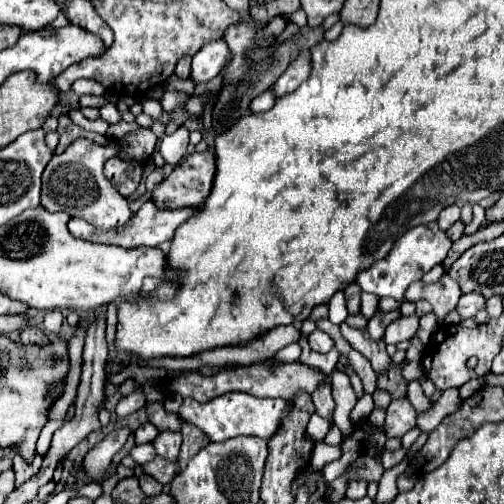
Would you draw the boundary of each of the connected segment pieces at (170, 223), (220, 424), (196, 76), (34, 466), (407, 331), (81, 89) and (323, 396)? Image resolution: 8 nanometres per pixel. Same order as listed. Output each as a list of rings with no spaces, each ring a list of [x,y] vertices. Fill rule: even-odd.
[[[146,202],[144,206],[134,214],[132,220],[126,222],[124,228],[116,228],[116,230],[98,230],[94,228],[92,224],[88,224],[86,220],[82,218],[72,218],[68,222],[68,230],[72,236],[76,238],[82,238],[82,240],[90,240],[90,242],[100,242],[100,244],[115,244],[116,246],[121,246],[122,248],[138,248],[141,246],[158,246],[162,242],[168,242],[176,228],[186,222],[192,214],[196,214],[196,208],[180,208],[180,210],[162,210],[162,208],[156,208],[154,202]]]
[[[234,392],[234,394],[218,396],[204,404],[184,398],[182,406],[178,408],[178,416],[184,422],[190,422],[196,428],[200,428],[210,442],[224,442],[234,436],[258,436],[268,440],[278,430],[282,416],[286,416],[286,408],[290,408],[290,404],[288,400],[282,398],[256,398],[256,396],[246,396],[244,392]]]
[[[224,38],[208,42],[192,58],[192,76],[190,76],[190,80],[194,84],[212,80],[214,76],[218,76],[224,70],[224,66],[228,64],[230,58],[232,58],[232,52],[230,52]]]
[[[18,456],[12,458],[14,462],[14,474],[16,474],[16,486],[24,484],[26,480],[30,480],[34,474],[38,474],[40,466],[42,466],[42,456],[34,456],[34,462],[32,464],[22,464],[22,460],[18,460]]]
[[[400,316],[398,320],[394,320],[384,334],[384,342],[386,344],[398,344],[402,340],[408,340],[416,334],[418,330],[418,316]]]
[[[78,80],[78,82],[72,84],[72,90],[74,90],[78,96],[82,96],[82,94],[104,96],[104,94],[106,94],[106,90],[104,90],[98,82],[94,82],[94,80]]]
[[[327,375],[326,380],[312,392],[312,400],[316,406],[316,412],[324,418],[332,418],[332,410],[334,410],[334,400],[332,400],[332,380],[331,376]]]

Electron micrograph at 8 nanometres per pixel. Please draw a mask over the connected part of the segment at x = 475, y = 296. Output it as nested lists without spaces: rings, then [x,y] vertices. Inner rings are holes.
[[[470,292],[470,294],[462,294],[456,308],[462,318],[470,318],[470,316],[476,316],[476,312],[484,308],[484,304],[486,304],[484,296],[480,296],[478,292]]]

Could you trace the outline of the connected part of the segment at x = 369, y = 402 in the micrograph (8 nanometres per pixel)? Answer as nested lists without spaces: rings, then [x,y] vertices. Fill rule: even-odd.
[[[364,392],[364,396],[358,398],[358,404],[356,404],[354,410],[350,412],[350,420],[352,420],[354,424],[362,424],[362,422],[370,416],[370,412],[372,412],[373,408],[374,401],[372,396]]]

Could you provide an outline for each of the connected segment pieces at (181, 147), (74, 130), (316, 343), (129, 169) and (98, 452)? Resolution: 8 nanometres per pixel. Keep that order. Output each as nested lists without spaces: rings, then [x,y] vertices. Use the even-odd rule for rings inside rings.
[[[180,126],[172,136],[162,134],[162,144],[160,144],[160,152],[164,156],[164,160],[180,160],[182,156],[186,156],[186,148],[188,148],[188,128]]]
[[[68,114],[60,116],[60,124],[58,124],[58,134],[60,134],[60,142],[56,148],[56,154],[60,154],[68,144],[72,144],[76,138],[82,138],[82,128],[78,128]]]
[[[314,330],[314,332],[310,334],[310,348],[312,348],[314,352],[326,354],[326,352],[330,352],[330,350],[334,348],[334,340],[332,340],[326,332]]]
[[[112,158],[106,162],[106,178],[112,182],[112,186],[122,194],[122,196],[130,196],[142,178],[144,172],[144,164],[134,164],[128,160],[120,160],[120,158]]]
[[[118,428],[118,430],[112,430],[96,448],[92,448],[84,460],[84,468],[86,468],[86,474],[94,480],[100,480],[104,478],[106,474],[106,468],[110,466],[110,460],[112,456],[124,446],[124,442],[128,440],[128,436],[132,434],[130,428]]]

